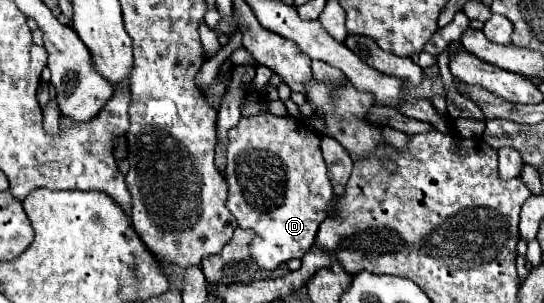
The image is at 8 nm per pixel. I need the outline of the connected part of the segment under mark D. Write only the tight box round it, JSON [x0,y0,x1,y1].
[227,114,335,270]

